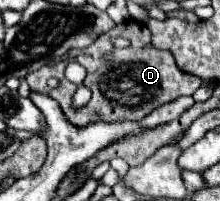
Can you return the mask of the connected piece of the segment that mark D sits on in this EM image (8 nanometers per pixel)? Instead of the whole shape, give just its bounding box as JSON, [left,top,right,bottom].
[26,20,200,126]

